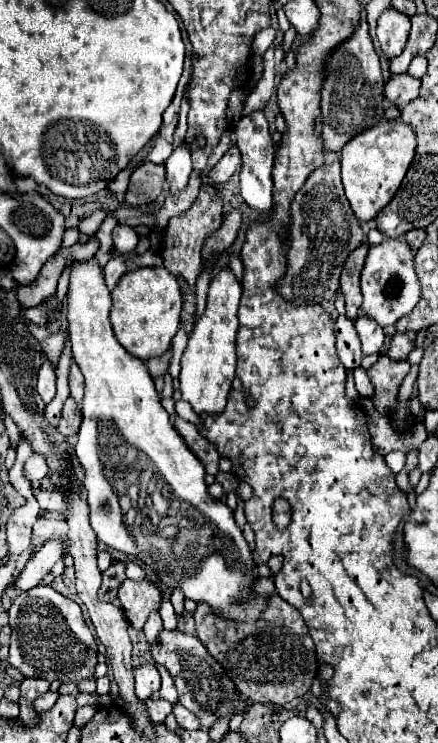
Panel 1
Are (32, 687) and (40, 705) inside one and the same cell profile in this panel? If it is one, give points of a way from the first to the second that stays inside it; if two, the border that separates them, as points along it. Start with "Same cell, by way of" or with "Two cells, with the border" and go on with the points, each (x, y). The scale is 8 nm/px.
Two cells, with the border (33, 702), (40, 695), (43, 695), (44, 693), (46, 693), (46, 691), (49, 690)

